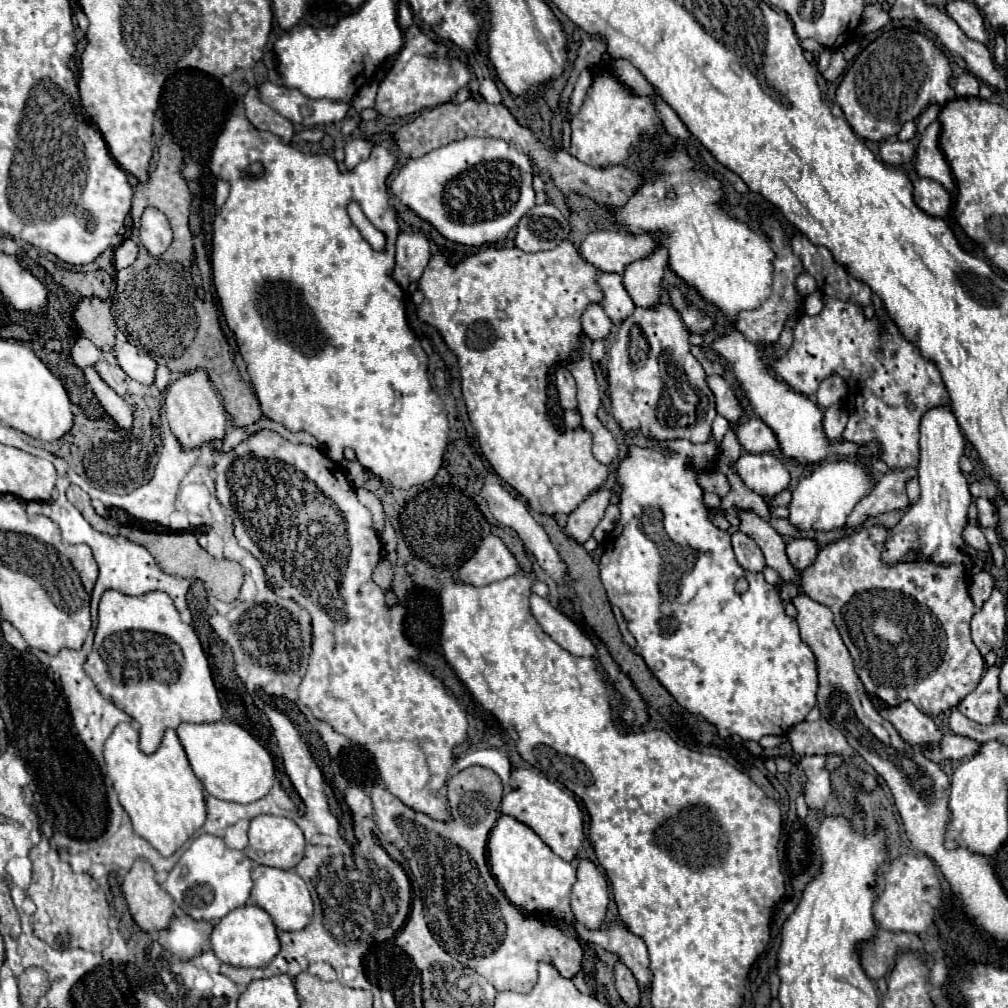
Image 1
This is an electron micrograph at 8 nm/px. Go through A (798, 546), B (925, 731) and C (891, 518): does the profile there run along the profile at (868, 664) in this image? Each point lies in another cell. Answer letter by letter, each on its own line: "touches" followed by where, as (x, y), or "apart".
A: touches (813, 562)
B: touches (901, 702)
C: touches (877, 524)

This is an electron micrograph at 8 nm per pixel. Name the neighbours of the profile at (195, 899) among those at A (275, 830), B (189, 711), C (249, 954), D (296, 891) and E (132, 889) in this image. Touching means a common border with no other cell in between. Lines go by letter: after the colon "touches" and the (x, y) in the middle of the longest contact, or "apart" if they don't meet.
A: touches (249, 858)
B: apart
C: touches (231, 911)
D: touches (252, 883)
E: touches (169, 895)

